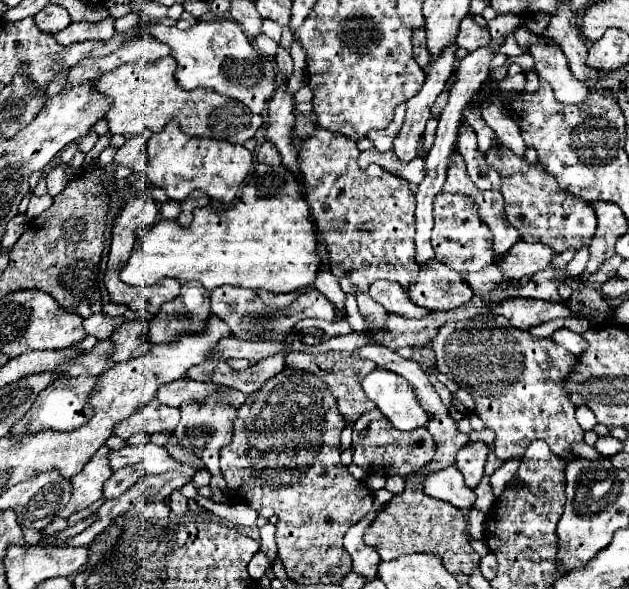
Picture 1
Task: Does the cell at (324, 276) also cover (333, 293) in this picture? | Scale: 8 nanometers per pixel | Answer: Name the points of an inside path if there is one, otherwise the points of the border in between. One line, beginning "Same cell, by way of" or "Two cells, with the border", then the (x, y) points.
Same cell, by way of (328, 285)

